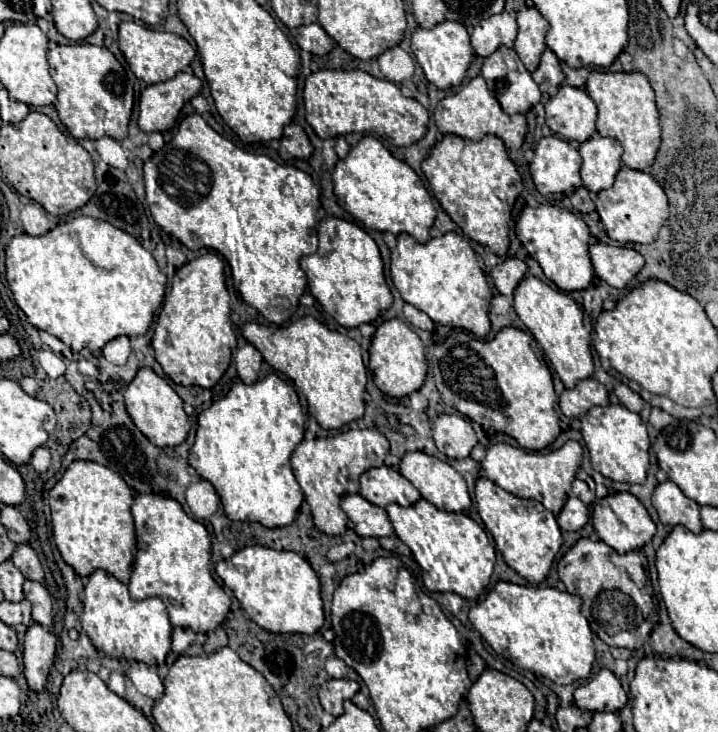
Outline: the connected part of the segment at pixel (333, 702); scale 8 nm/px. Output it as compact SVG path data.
M342 678L342 680L328 680L326 684L322 684L318 696L326 712L330 712L332 716L340 716L344 712L342 702L350 700L356 692L358 692L358 684L354 680Z

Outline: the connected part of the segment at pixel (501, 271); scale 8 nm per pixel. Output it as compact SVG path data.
M508 258L508 260L504 260L502 264L498 264L498 266L494 266L490 270L490 278L492 278L492 282L494 282L494 286L496 286L496 290L500 294L512 298L514 290L518 288L518 284L526 276L526 270L528 268L526 268L526 264L522 260Z

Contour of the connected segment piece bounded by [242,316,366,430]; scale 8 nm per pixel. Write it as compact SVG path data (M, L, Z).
M304 316L286 326L262 326L252 322L242 328L242 334L274 370L288 376L298 392L306 396L310 414L324 430L340 430L364 416L366 366L360 356L360 346L352 338L328 330L312 316Z

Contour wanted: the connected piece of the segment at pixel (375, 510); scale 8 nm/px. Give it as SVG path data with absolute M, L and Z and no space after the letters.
M360 494L344 496L342 498L342 510L352 522L352 528L358 536L372 536L372 538L382 538L382 536L392 536L394 528L392 522L386 514L384 508L370 504L366 498Z

